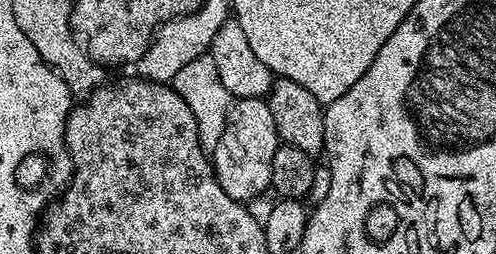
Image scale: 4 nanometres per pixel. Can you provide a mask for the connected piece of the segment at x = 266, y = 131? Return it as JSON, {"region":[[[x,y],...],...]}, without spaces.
{"region":[[[237,98],[230,106],[222,135],[210,158],[215,177],[232,200],[247,203],[270,188],[270,166],[280,144],[274,117],[265,98]]]}

